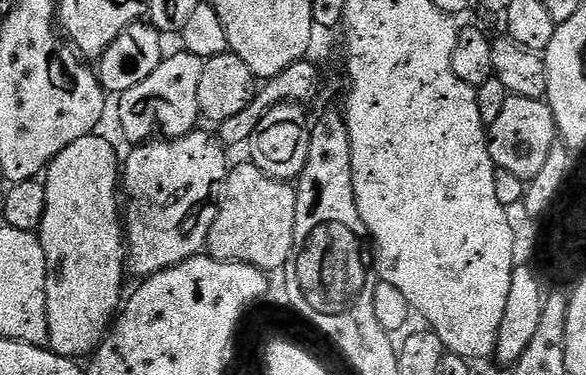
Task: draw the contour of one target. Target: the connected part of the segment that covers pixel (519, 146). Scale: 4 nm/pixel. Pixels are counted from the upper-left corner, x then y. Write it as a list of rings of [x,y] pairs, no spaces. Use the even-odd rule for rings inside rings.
[[[507,95],[496,122],[488,125],[488,139],[495,169],[516,174],[516,178],[529,182],[536,179],[537,174],[543,169],[544,162],[547,161],[559,135],[554,115],[545,99]]]

